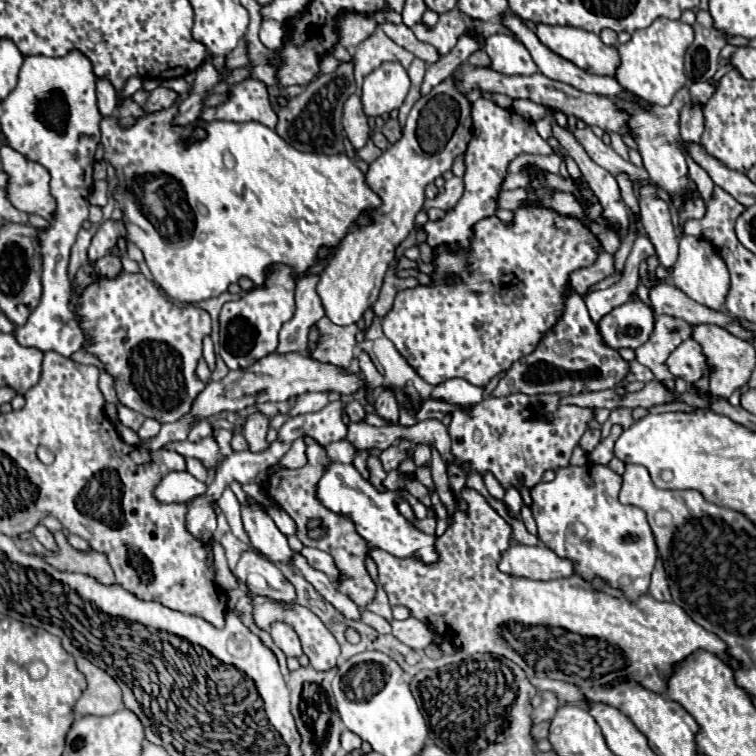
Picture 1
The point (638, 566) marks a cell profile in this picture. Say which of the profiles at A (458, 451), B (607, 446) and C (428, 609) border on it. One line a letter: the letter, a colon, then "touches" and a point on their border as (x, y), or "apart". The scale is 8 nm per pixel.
A: touches (562, 466)
B: touches (597, 464)
C: touches (611, 587)

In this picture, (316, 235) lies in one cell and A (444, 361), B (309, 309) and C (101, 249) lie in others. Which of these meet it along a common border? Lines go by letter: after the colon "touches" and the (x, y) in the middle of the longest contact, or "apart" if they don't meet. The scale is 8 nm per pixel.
A: apart
B: touches (304, 277)
C: touches (126, 229)

